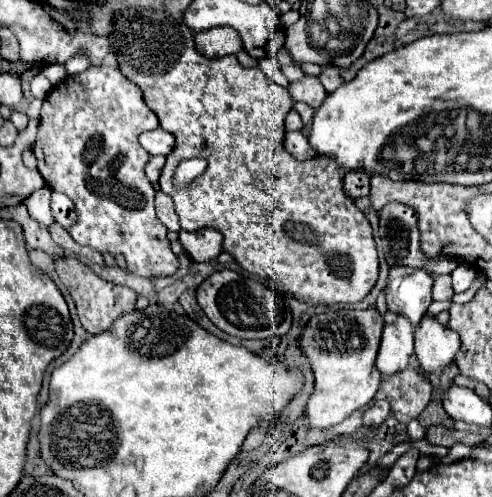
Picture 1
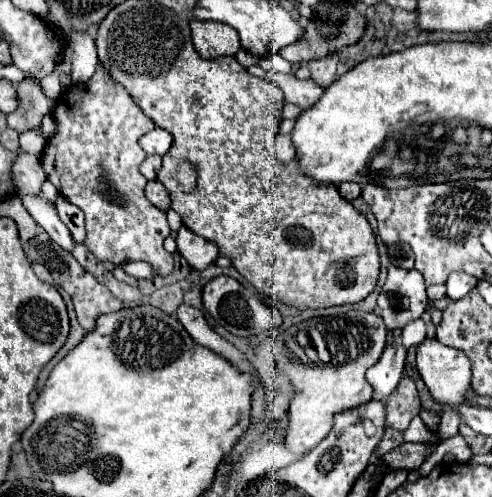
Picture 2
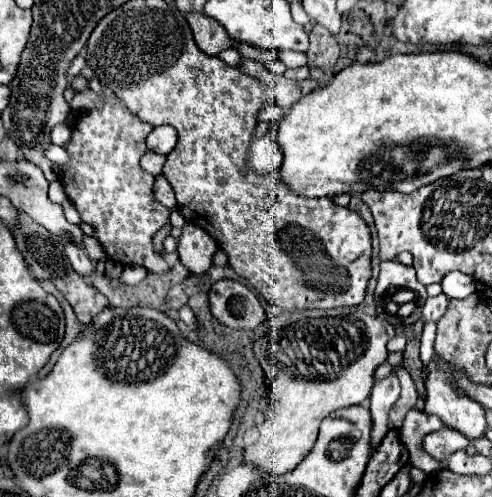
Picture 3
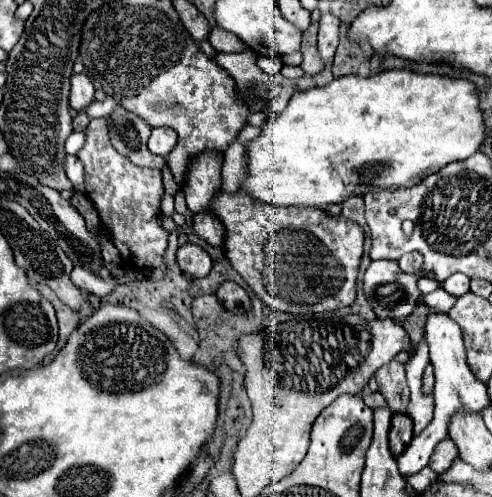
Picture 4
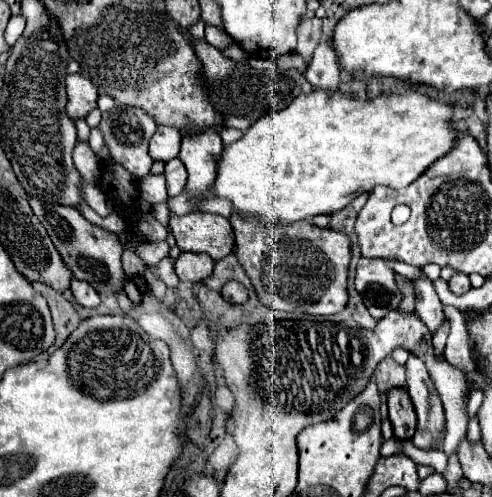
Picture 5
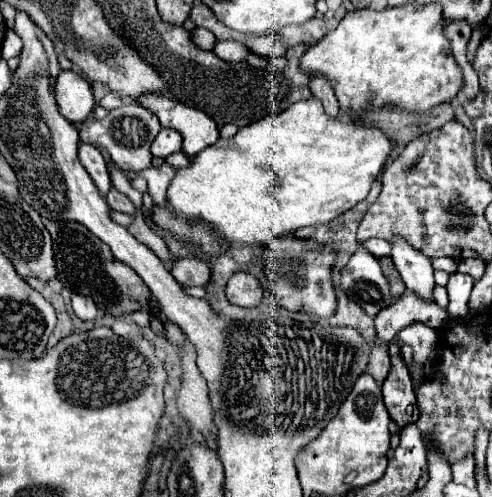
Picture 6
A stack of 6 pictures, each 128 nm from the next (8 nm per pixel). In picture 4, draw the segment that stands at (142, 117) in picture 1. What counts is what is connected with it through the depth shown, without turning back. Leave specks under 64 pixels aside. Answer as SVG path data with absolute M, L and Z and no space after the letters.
M108 118L90 120L84 134L86 142L76 156L84 164L86 196L96 206L102 226L120 252L122 264L144 270L166 270L164 254L168 248L170 232L162 226L160 220L160 202L164 196L160 170L134 166L124 154L116 152L108 136Z

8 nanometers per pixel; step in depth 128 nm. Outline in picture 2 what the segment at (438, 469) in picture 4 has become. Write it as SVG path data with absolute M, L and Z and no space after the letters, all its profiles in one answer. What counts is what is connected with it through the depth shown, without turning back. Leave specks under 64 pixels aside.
M444 408L442 412L442 420L440 420L440 436L442 438L450 438L458 434L458 424L460 424L460 416L456 414L454 408Z

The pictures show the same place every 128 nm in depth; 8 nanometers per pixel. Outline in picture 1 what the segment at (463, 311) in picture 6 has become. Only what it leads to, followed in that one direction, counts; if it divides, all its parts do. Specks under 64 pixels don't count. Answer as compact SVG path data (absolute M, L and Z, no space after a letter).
M468 264L458 266L458 268L452 272L454 292L456 292L456 294L458 294L458 292L464 292L464 290L466 290L466 288L472 284L474 276L476 276L476 270L474 270L472 266L468 266Z

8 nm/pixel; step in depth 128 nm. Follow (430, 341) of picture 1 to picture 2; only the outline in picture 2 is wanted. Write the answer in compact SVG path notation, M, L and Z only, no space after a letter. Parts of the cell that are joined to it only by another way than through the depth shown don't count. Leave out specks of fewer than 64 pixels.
M436 338L432 340L424 340L422 344L418 344L418 352L416 352L416 364L418 364L418 372L424 378L430 394L434 396L434 400L438 400L444 406L452 406L452 408L460 408L460 404L466 400L466 392L470 390L470 362L468 356L462 350L456 350L452 346L446 346L442 342L438 342Z

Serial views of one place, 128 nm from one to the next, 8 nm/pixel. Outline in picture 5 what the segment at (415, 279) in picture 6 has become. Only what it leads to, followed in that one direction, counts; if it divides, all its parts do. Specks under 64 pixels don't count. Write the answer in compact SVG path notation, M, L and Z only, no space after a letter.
M422 274L420 280L414 282L416 290L416 312L420 312L420 320L426 324L428 332L434 336L436 330L446 322L444 316L444 306L432 286L432 282Z

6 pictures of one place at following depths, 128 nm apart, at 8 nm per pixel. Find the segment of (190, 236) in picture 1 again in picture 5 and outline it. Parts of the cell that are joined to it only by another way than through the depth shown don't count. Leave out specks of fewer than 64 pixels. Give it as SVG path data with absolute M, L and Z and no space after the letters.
M180 252L180 256L174 262L174 270L180 280L196 284L208 278L208 274L214 270L214 260L208 254Z

